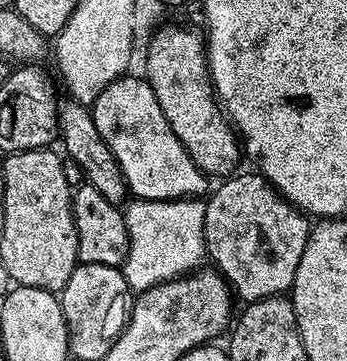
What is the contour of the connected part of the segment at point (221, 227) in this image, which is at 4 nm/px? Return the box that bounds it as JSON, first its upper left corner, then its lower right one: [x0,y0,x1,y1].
[204,172,312,303]

